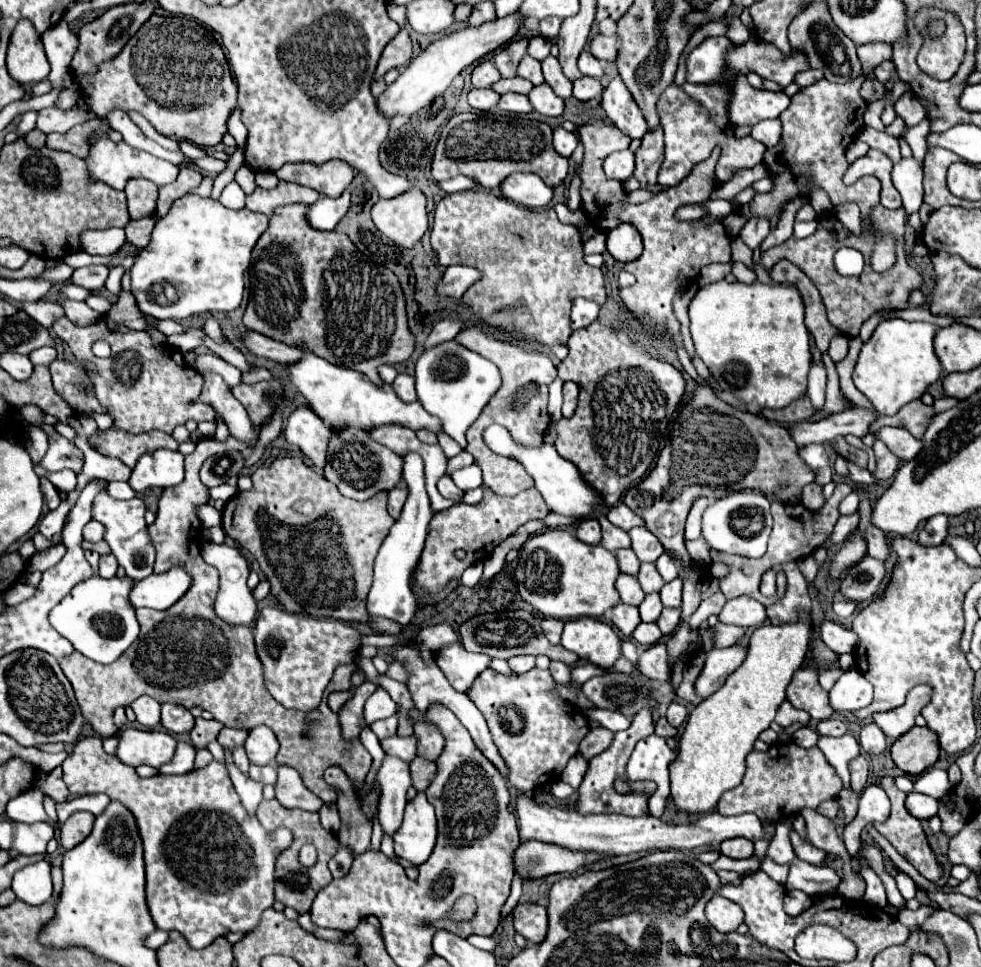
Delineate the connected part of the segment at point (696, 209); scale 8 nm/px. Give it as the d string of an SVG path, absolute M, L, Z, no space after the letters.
M687 205L687 207L681 207L681 209L677 211L677 219L683 219L683 221L701 219L703 215L707 215L705 205Z

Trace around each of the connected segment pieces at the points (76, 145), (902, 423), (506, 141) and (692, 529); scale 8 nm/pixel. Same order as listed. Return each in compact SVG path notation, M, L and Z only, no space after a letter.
M95 117L91 121L75 125L67 133L51 133L51 135L47 135L47 147L57 149L57 151L69 151L69 153L85 159L89 153L89 137L95 129L99 129L99 125L101 125L101 119Z
M911 401L901 411L897 411L891 417L877 417L875 423L869 427L869 433L877 433L881 427L903 427L911 435L923 435L929 421L933 417L933 409L921 401Z
M459 113L453 115L441 131L437 141L431 175L435 181L445 181L457 175L477 179L485 189L495 189L515 171L529 171L539 175L549 187L555 187L567 179L569 161L555 153L551 143L551 127L541 121L533 121L509 113Z
M701 497L693 503L689 517L687 517L687 523L685 523L685 541L701 537L701 515L703 515L707 505L709 505L709 501L705 497Z

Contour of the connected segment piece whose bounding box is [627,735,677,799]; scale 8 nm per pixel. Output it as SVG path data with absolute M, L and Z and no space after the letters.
M649 735L635 745L635 751L627 765L629 779L651 779L657 783L655 795L659 799L669 797L669 765L677 753L667 745L663 737Z

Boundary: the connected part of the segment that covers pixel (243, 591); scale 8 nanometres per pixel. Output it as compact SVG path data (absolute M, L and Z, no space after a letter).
M203 543L202 546L201 555L203 555L205 563L215 567L219 571L219 579L221 579L221 589L219 589L219 595L215 601L215 613L231 625L249 625L255 619L257 603L255 603L251 591L247 589L249 565L247 565L245 557L239 553L237 547L229 547L225 543Z

